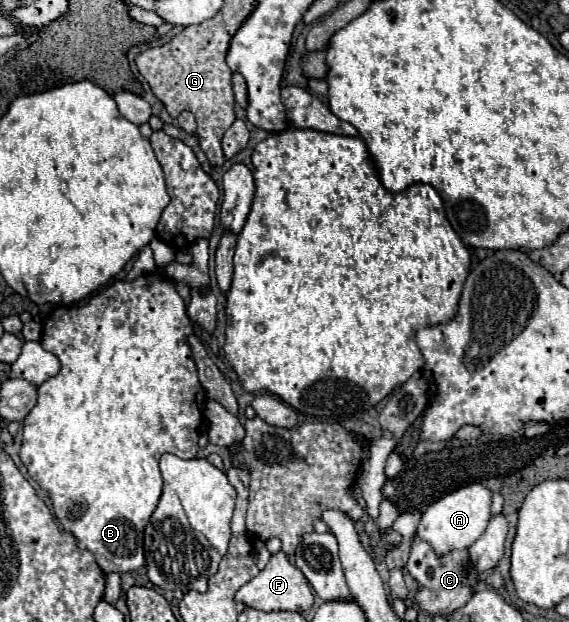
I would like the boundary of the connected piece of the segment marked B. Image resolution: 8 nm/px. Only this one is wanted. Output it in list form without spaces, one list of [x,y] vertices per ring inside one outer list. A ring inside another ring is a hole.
[[[149,273],[149,275],[137,277],[133,281],[117,281],[109,287],[105,287],[99,295],[91,297],[91,301],[85,303],[83,307],[59,307],[51,313],[51,317],[47,319],[47,323],[43,327],[41,345],[43,345],[43,349],[47,349],[49,353],[53,353],[59,359],[61,371],[37,387],[37,405],[29,411],[29,415],[23,421],[21,461],[27,467],[29,477],[35,479],[39,483],[39,487],[49,493],[57,521],[63,525],[65,531],[71,531],[75,535],[77,545],[81,549],[87,549],[95,555],[99,567],[105,573],[133,571],[145,563],[145,559],[143,559],[143,529],[145,529],[151,513],[155,511],[159,497],[161,497],[161,489],[163,489],[163,481],[159,481],[161,479],[159,457],[163,453],[173,453],[181,459],[193,459],[199,451],[197,439],[199,439],[199,429],[203,423],[207,395],[197,379],[195,359],[191,353],[191,345],[187,341],[189,335],[193,335],[193,325],[191,325],[191,319],[187,317],[185,303],[181,299],[181,295],[177,293],[175,283],[161,273]]]

